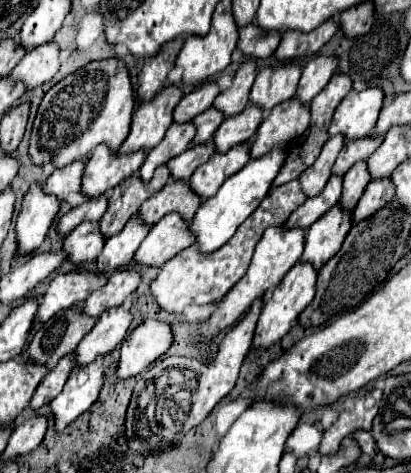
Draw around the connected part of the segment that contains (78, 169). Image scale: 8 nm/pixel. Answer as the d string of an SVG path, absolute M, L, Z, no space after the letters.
M73 162L69 166L61 168L61 170L55 170L47 178L43 190L49 192L49 194L55 194L59 202L67 202L69 194L81 190L81 174L83 174L83 168L85 168L83 162Z

